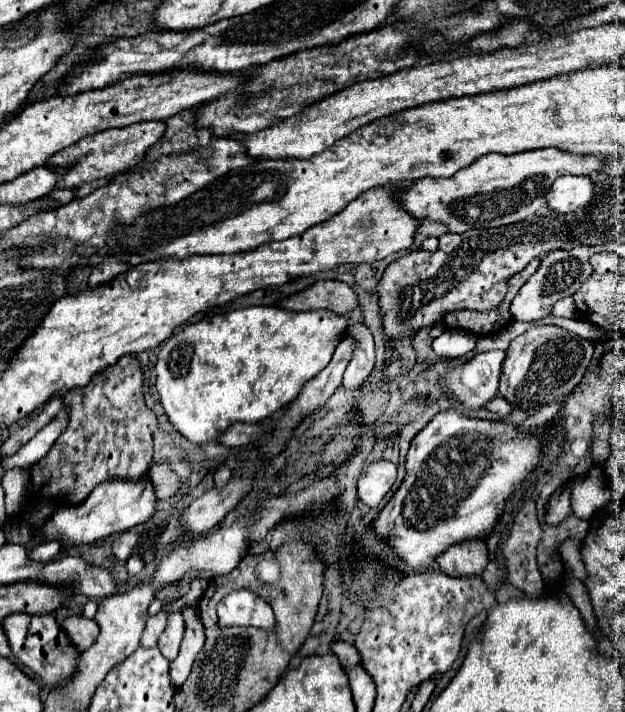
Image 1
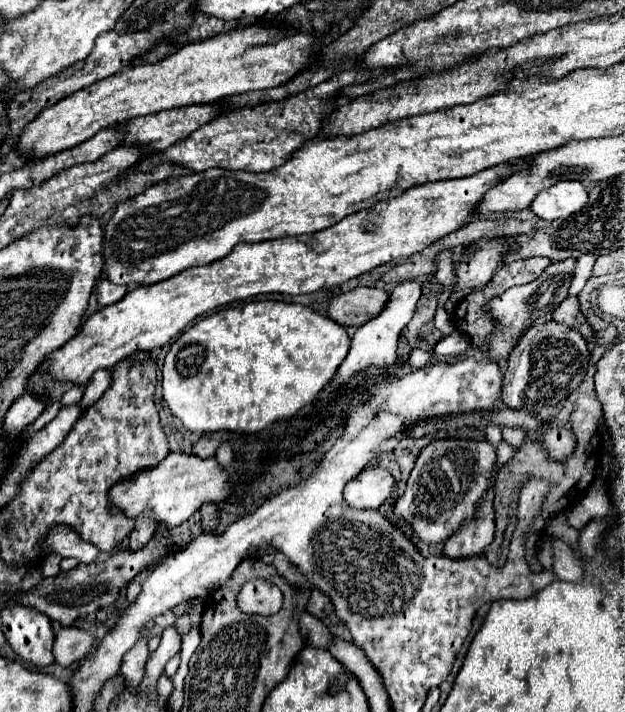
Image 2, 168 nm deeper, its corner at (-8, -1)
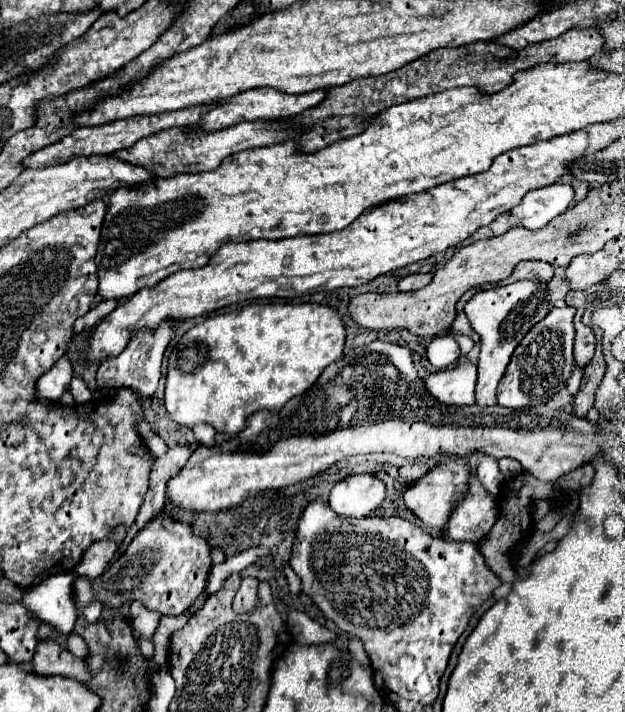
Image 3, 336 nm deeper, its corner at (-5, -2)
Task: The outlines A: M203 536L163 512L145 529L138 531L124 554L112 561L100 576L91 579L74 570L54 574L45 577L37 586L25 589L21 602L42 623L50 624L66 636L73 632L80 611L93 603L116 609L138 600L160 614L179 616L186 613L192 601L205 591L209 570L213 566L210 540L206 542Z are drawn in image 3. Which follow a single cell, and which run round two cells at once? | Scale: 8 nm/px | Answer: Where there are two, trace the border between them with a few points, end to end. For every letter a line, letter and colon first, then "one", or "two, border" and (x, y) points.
A: two, border (78, 574), (72, 585), (72, 599), (79, 611)

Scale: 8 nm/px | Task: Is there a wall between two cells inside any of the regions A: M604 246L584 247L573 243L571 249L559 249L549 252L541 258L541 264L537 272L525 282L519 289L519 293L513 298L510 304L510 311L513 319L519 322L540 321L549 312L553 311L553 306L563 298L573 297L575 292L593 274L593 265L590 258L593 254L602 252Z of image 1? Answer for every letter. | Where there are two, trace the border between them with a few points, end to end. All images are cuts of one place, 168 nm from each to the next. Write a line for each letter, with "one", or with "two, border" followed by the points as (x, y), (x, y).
A: one

